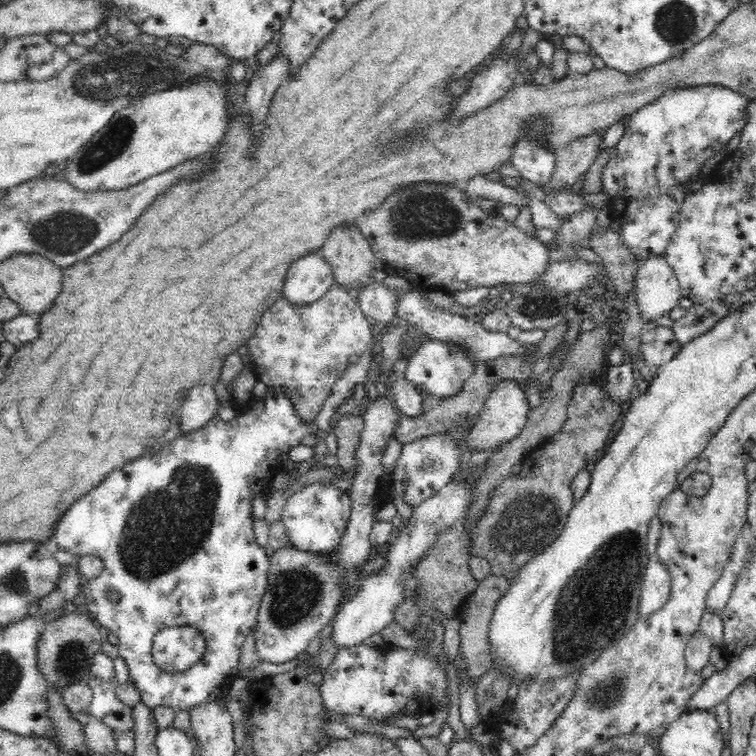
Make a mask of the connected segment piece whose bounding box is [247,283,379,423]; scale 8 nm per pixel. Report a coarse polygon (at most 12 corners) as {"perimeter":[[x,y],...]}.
{"perimeter":[[335,283],[280,297],[247,341],[250,365],[315,423],[350,356],[378,350]]}

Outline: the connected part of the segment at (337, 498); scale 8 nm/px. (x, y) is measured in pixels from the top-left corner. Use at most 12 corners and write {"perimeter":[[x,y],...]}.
{"perimeter":[[312,483],[284,504],[289,546],[332,555],[352,512],[348,492]]}

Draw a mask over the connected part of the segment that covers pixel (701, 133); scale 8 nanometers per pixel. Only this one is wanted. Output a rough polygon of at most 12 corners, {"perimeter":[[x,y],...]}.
{"perimeter":[[718,84],[625,122],[606,208],[643,262],[665,254],[708,158],[750,120]]}

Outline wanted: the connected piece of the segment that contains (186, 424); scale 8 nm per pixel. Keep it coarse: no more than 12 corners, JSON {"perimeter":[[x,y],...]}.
{"perimeter":[[210,385],[195,386],[178,417],[184,434],[200,430],[218,413]]}

